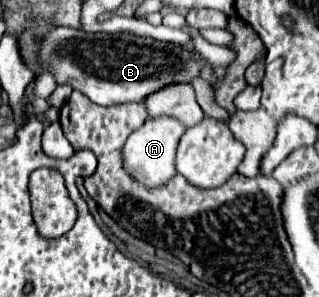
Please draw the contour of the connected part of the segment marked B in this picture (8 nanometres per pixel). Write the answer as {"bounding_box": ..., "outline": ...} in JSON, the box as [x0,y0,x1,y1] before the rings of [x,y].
{"bounding_box":[40,26,202,106],"outline":[[[66,26],[50,32],[42,44],[40,58],[46,70],[56,74],[58,84],[70,84],[100,106],[142,102],[150,92],[158,92],[166,84],[190,84],[200,78],[202,70],[192,50],[172,42],[158,42],[130,32],[100,36]]]}

